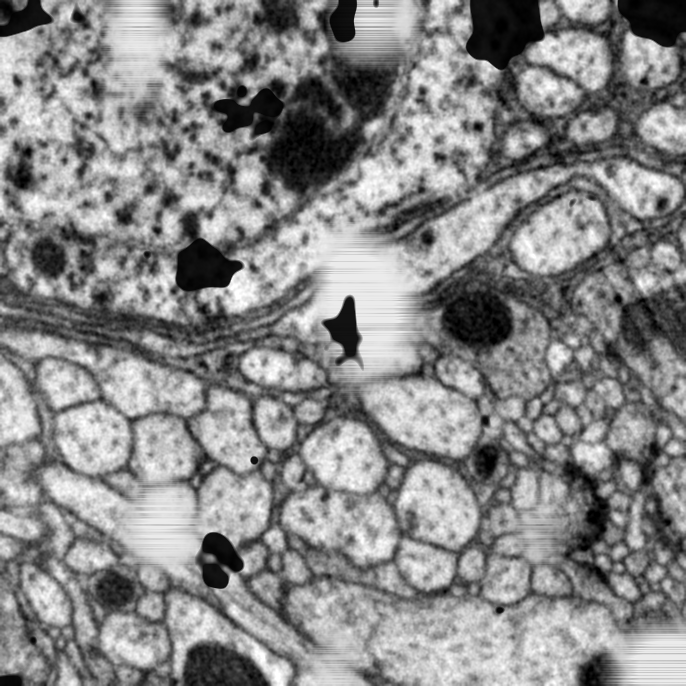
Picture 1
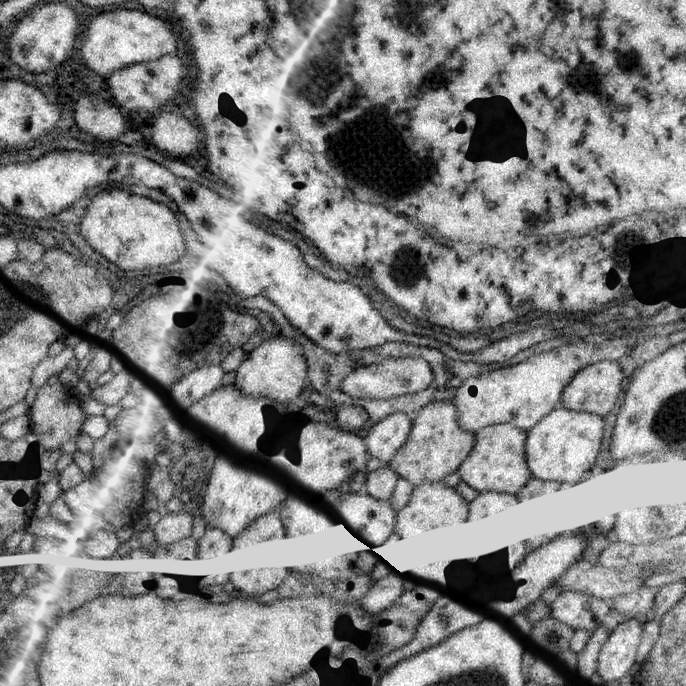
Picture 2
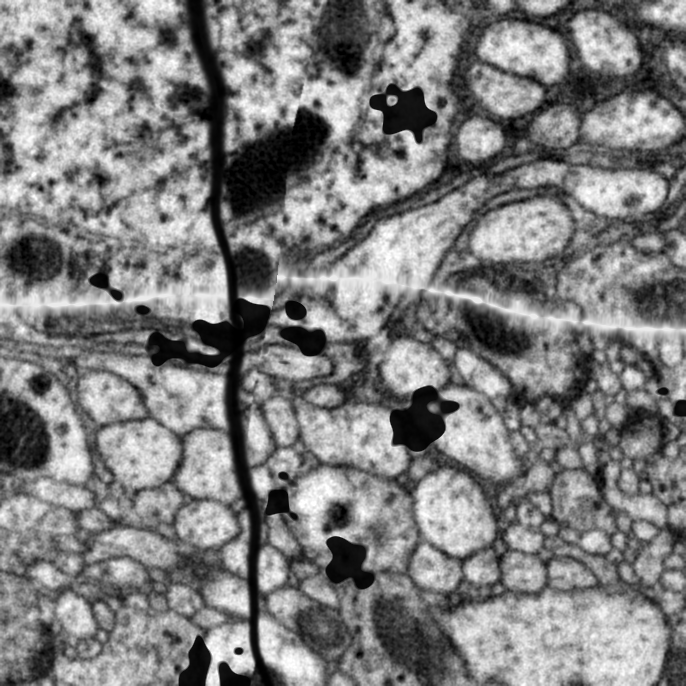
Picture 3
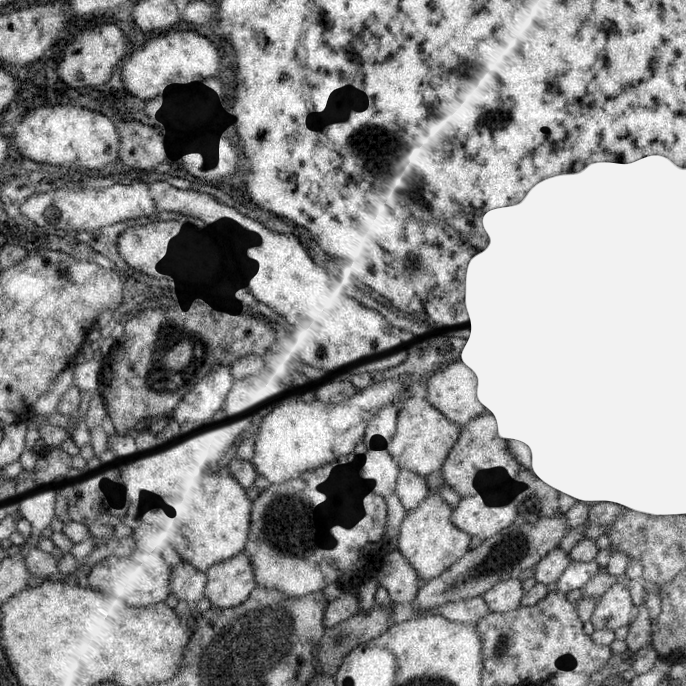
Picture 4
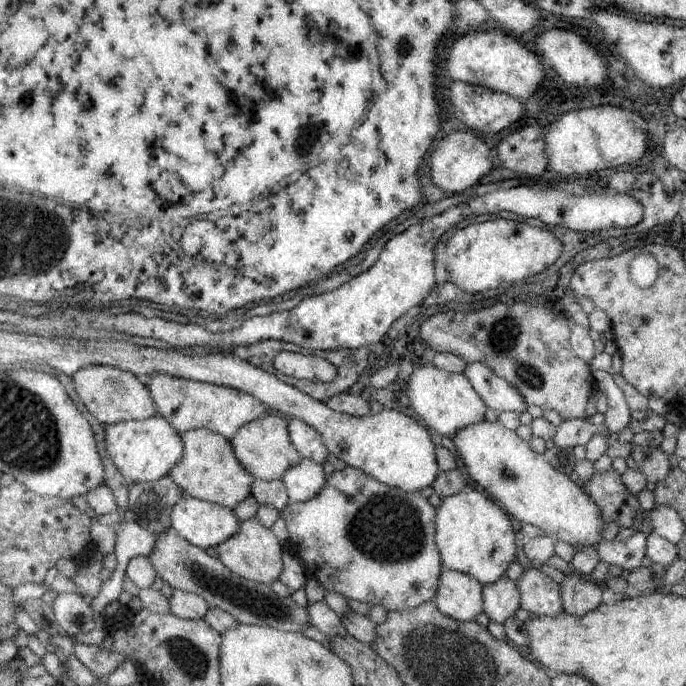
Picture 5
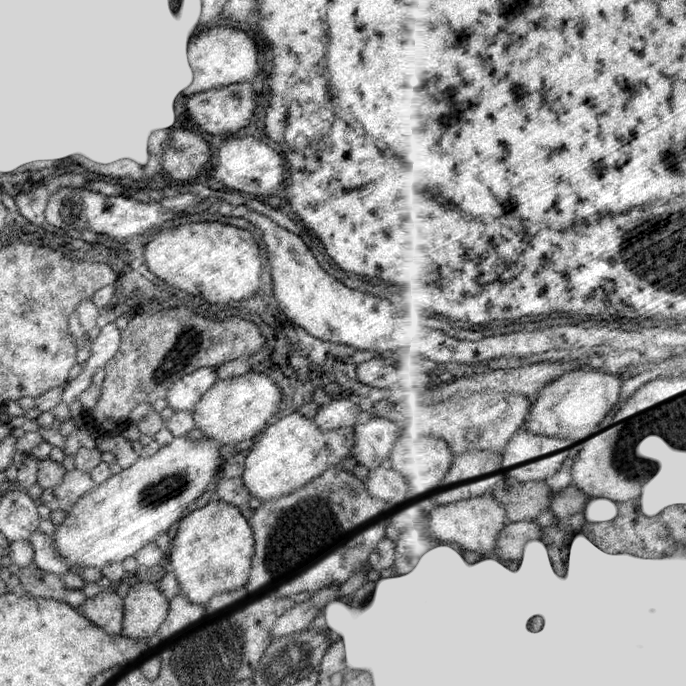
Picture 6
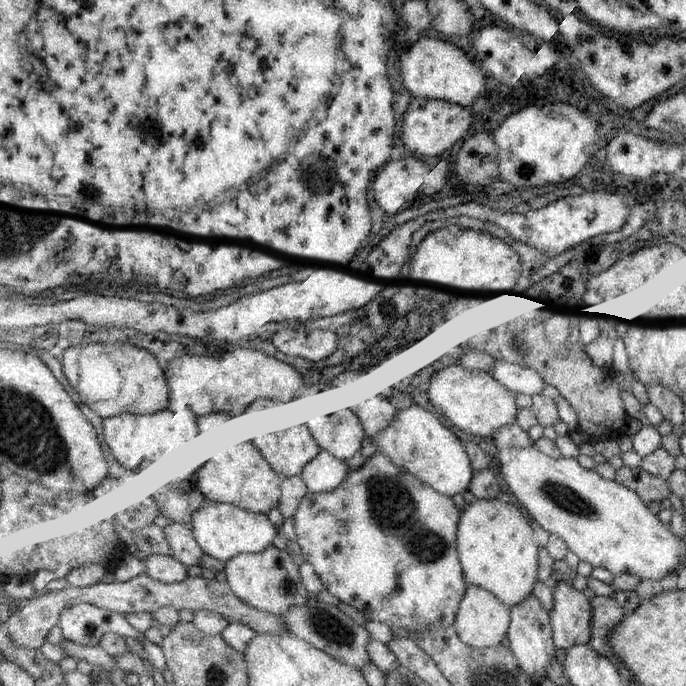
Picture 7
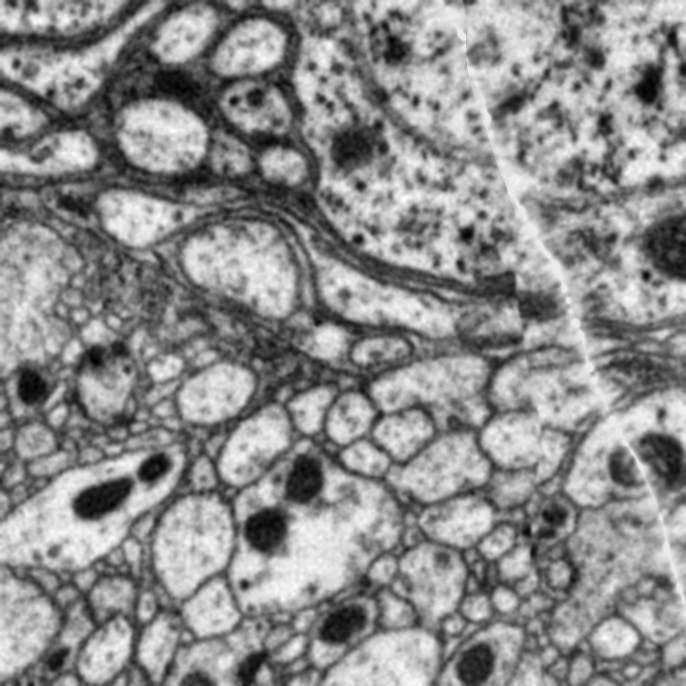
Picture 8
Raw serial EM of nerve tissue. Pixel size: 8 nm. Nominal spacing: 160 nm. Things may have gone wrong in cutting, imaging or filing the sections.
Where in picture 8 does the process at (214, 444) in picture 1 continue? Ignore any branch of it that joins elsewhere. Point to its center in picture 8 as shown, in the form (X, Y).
(403, 435)

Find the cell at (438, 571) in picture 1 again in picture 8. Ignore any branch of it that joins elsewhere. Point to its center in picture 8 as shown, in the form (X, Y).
(212, 612)

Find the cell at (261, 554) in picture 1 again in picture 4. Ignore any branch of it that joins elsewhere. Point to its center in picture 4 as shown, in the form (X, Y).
(397, 576)

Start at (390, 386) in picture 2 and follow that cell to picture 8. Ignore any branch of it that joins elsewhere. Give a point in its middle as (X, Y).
(371, 351)

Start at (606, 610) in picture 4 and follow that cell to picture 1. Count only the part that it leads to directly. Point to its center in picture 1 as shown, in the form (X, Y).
(50, 603)

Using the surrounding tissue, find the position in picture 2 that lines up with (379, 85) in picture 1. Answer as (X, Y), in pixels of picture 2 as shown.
(293, 84)

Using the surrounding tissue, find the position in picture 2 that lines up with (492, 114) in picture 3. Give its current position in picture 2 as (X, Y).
(175, 112)

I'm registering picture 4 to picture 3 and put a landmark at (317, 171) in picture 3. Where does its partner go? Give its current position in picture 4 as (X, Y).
(353, 185)

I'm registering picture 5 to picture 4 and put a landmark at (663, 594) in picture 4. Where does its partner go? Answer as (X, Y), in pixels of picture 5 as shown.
(17, 596)

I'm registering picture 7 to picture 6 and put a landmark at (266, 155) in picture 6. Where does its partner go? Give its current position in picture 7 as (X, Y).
(409, 167)

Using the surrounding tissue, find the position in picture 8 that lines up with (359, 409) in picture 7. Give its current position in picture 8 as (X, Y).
(333, 399)

